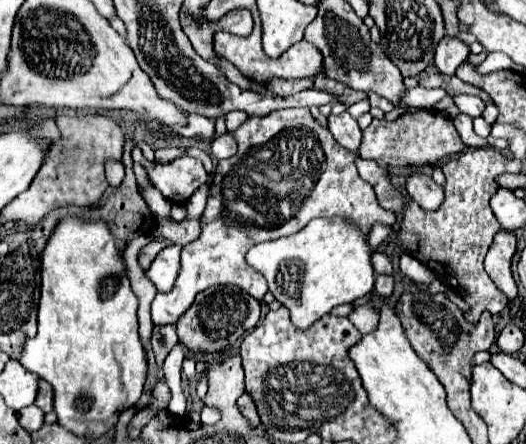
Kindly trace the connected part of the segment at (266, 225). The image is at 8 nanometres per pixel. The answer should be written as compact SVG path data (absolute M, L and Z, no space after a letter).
M289 108L277 110L263 118L251 116L233 132L239 150L235 156L221 160L215 170L213 184L209 186L209 200L207 208L201 216L201 236L183 246L181 250L181 272L175 280L175 286L167 294L157 294L151 302L151 316L155 326L175 324L179 316L193 304L197 292L213 286L213 284L235 284L249 292L253 298L263 300L267 292L267 280L255 268L251 268L245 260L245 254L251 246L267 240L275 240L281 236L289 236L299 232L309 220L317 216L341 216L349 218L361 226L365 234L369 234L375 222L381 224L395 224L397 216L389 210L383 210L377 204L375 192L369 182L361 180L355 158L357 154L337 144L333 134L321 126L309 112L309 108Z

